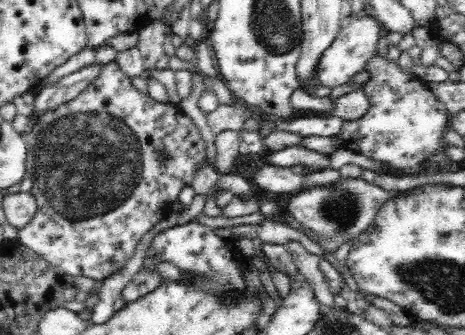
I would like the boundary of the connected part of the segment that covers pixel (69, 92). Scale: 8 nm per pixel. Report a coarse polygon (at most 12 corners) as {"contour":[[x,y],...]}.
{"contour":[[88,64],[35,93],[36,116],[76,98],[103,66]]}

